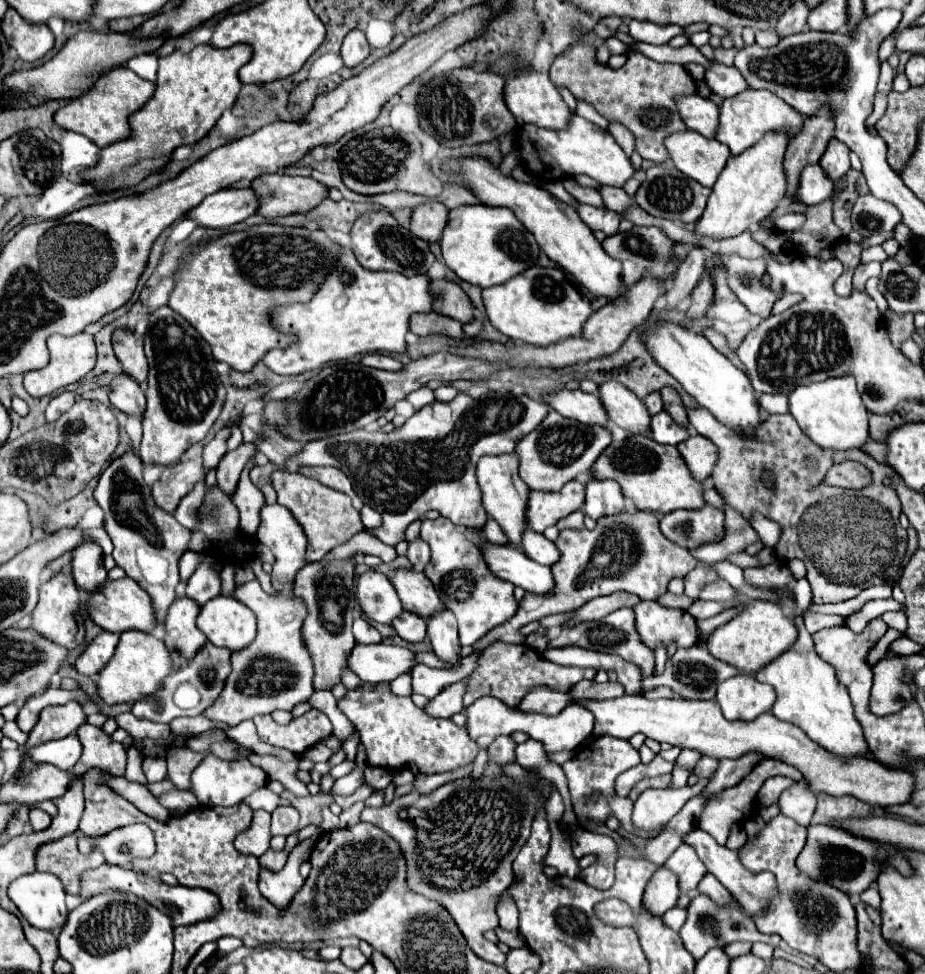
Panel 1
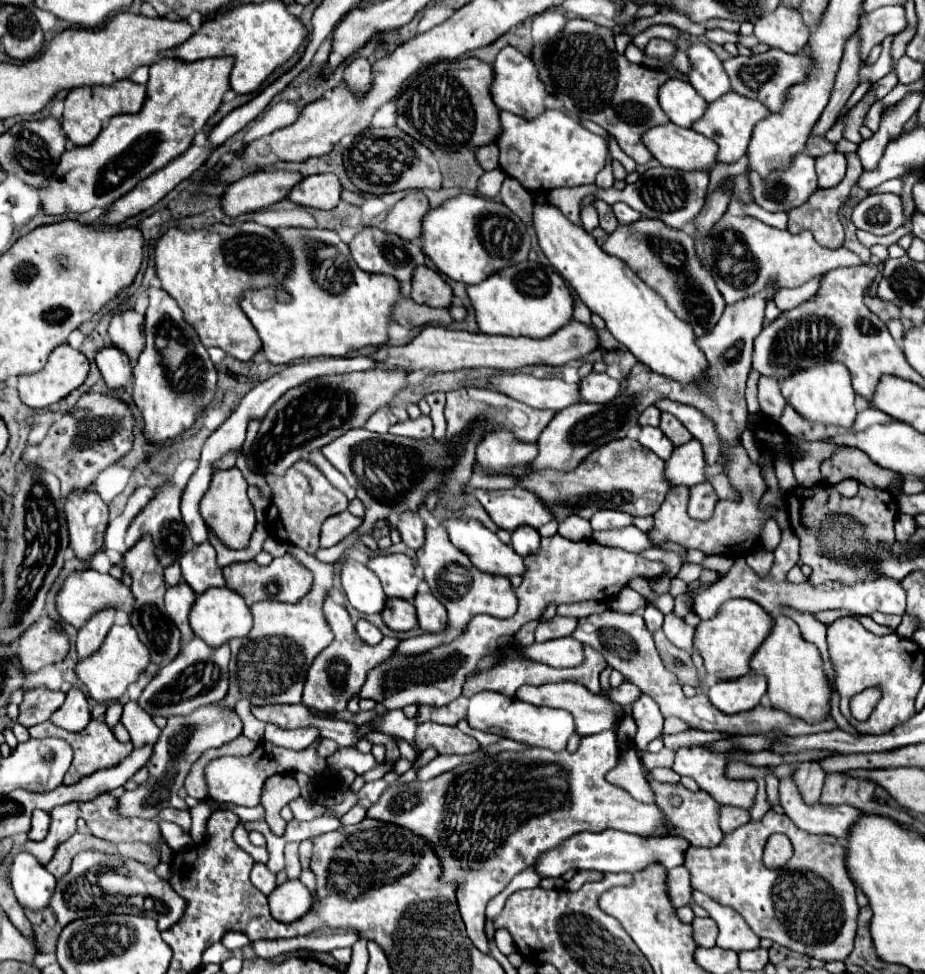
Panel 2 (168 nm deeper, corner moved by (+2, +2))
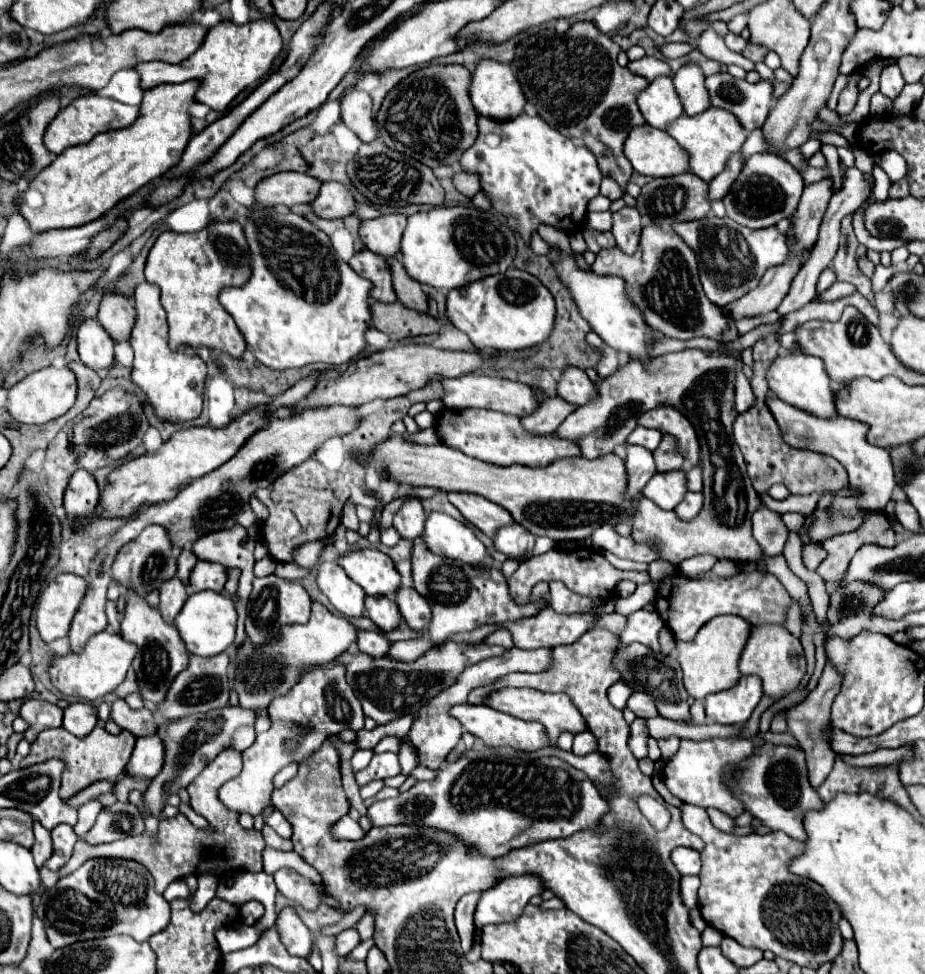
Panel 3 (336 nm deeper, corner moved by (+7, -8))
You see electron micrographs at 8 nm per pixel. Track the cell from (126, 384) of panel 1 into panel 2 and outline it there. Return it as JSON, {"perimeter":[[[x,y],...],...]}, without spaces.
{"perimeter":[[[108,344],[96,352],[96,366],[100,368],[110,388],[124,388],[126,380],[132,376],[132,366],[128,356],[114,344]]]}

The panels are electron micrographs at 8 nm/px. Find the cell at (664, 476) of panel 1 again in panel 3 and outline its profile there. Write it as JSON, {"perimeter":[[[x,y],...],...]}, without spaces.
{"perimeter":[[[391,434],[379,444],[371,460],[377,472],[389,472],[395,482],[411,486],[435,486],[445,492],[471,492],[489,498],[507,508],[517,524],[535,536],[547,536],[557,542],[585,540],[601,524],[619,524],[635,518],[637,500],[627,500],[627,468],[617,454],[585,460],[581,456],[561,458],[545,468],[529,466],[493,466],[481,460],[471,460],[445,444],[419,446],[403,440],[401,434]]]}

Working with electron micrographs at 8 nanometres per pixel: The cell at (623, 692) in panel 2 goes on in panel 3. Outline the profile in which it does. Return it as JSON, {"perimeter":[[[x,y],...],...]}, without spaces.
{"perimeter":[[[633,692],[627,700],[627,708],[631,712],[635,712],[635,716],[639,716],[639,718],[657,716],[657,708],[655,708],[651,696],[645,696],[645,692]]]}

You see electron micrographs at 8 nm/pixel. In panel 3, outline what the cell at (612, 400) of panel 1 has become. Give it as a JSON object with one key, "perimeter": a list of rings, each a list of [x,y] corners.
{"perimeter":[[[567,368],[561,382],[557,384],[557,392],[569,404],[583,406],[597,398],[597,382],[591,382],[589,376],[579,368]]]}

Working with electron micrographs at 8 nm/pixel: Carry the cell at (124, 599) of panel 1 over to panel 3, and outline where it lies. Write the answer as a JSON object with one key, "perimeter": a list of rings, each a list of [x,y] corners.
{"perimeter":[[[59,574],[37,600],[37,628],[45,642],[67,636],[71,620],[85,598],[87,580],[75,574]]]}

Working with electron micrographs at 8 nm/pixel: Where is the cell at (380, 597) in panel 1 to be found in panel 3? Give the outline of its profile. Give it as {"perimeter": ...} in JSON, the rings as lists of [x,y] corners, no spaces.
{"perimeter":[[[337,562],[317,564],[317,586],[345,618],[361,618],[365,614],[365,590],[353,584]]]}

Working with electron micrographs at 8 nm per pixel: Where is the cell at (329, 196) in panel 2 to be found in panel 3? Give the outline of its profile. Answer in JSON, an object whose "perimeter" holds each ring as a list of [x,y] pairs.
{"perimeter":[[[325,182],[325,184],[321,184],[317,198],[311,202],[311,208],[313,208],[315,216],[325,218],[325,220],[345,218],[345,216],[353,214],[355,200],[343,184]]]}

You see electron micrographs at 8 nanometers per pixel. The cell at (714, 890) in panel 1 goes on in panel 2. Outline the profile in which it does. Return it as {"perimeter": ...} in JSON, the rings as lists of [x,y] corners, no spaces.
{"perimeter":[[[694,890],[692,900],[704,910],[708,910],[710,918],[716,920],[720,928],[720,934],[718,934],[720,948],[742,952],[742,950],[756,950],[760,946],[760,938],[750,930],[750,926],[744,922],[744,918],[738,912],[714,902],[708,894],[702,894],[698,890]]]}

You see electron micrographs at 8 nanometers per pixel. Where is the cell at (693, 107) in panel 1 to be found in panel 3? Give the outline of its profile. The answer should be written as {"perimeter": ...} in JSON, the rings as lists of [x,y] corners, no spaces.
{"perimeter":[[[655,78],[639,96],[637,104],[641,114],[645,116],[647,124],[653,128],[665,130],[671,122],[675,122],[679,116],[683,116],[683,106],[677,96],[677,90],[673,86],[671,78]]]}

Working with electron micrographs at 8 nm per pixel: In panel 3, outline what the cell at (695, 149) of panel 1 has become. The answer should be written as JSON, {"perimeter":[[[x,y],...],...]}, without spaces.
{"perimeter":[[[649,124],[631,130],[625,140],[625,156],[639,174],[653,178],[677,176],[689,170],[689,156],[677,140]]]}

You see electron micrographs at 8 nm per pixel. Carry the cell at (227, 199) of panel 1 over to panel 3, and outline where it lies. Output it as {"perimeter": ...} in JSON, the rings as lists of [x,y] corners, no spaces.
{"perimeter":[[[277,172],[257,182],[253,208],[273,208],[279,204],[291,208],[295,204],[309,204],[317,196],[319,186],[319,180],[301,172]]]}

